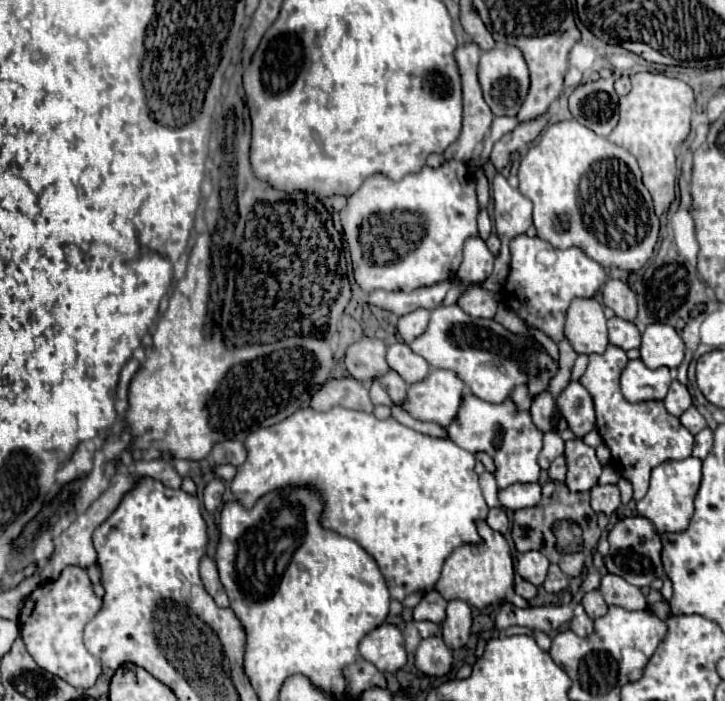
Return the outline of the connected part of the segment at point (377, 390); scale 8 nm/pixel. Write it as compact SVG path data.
M374 381L372 387L370 387L370 399L372 399L374 405L390 405L392 403L388 393L384 391L384 387L378 381Z

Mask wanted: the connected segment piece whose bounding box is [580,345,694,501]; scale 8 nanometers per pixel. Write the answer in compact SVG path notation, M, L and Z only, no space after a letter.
M608 345L608 349L602 355L590 355L588 369L582 375L580 383L590 391L592 399L594 399L594 407L596 407L596 429L602 435L604 443L612 451L612 467L618 469L618 473L632 483L632 487L634 487L634 499L640 501L646 495L646 491L648 491L648 481L650 481L648 469L654 469L656 465L662 465L664 461L682 461L682 459L690 457L692 455L692 447L694 447L694 435L680 423L678 417L672 417L664 409L664 403L662 401L628 403L622 397L622 393L620 393L620 373L624 371L624 365L628 365L626 353L620 347Z

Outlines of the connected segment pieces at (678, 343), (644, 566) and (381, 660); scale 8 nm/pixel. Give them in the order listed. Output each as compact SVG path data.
M652 323L642 333L640 353L648 369L676 369L684 359L684 341L674 327L664 323Z
M634 515L634 517L626 517L626 519L618 521L612 527L608 541L610 541L610 553L604 561L606 561L606 567L610 573L626 579L628 583L632 583L636 587L646 587L652 583L652 579L664 577L664 569L660 563L660 551L662 551L660 535L650 519L646 519L642 515Z
M384 623L372 629L372 633L360 641L360 655L374 663L380 671L396 673L406 665L402 631L392 623Z

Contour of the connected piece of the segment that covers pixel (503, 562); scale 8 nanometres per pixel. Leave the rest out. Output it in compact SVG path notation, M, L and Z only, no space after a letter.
M476 521L476 529L480 533L480 537L484 539L484 543L480 545L462 545L460 549L454 549L448 557L448 561L444 561L444 569L442 575L436 583L436 591L446 599L462 599L478 609L496 603L500 599L510 599L511 602L520 608L526 608L530 605L529 601L515 594L514 591L514 565L512 565L512 557L510 557L510 547L508 541L496 533L494 529L488 527L486 521Z

